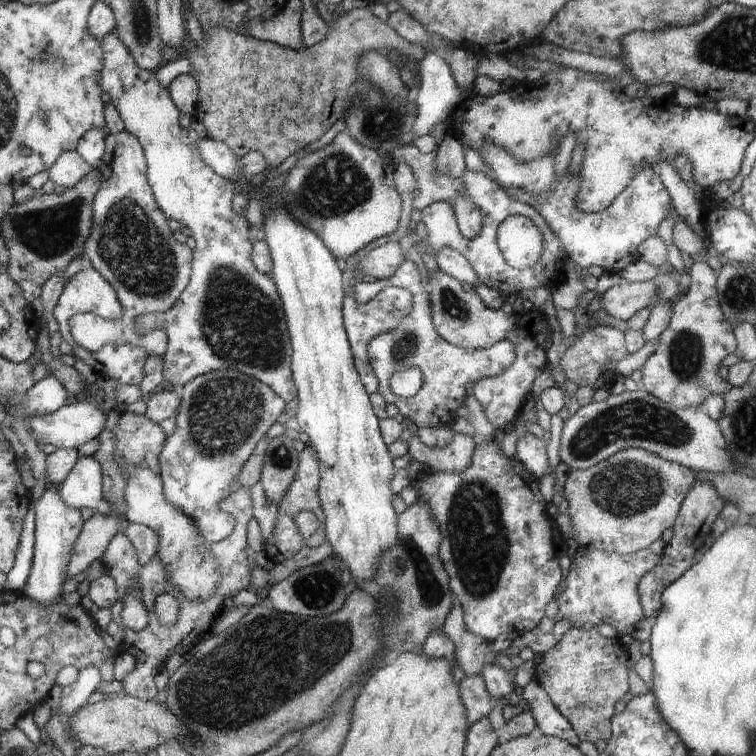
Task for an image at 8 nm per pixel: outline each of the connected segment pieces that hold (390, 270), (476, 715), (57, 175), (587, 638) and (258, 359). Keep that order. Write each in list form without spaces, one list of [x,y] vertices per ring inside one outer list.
[[[390,241],[363,256],[356,272],[362,271],[366,276],[377,279],[390,278],[404,259],[399,242]]]
[[[472,674],[462,679],[460,698],[466,710],[466,718],[470,725],[482,720],[492,712],[492,696],[486,690],[486,684],[481,674]]]
[[[78,151],[62,152],[54,166],[48,170],[49,179],[66,190],[74,188],[93,167],[78,154]]]
[[[597,627],[568,629],[557,644],[535,665],[535,679],[548,694],[556,710],[572,725],[581,741],[608,742],[616,702],[628,694],[627,640],[603,636]]]
[[[112,32],[101,40],[103,47],[103,67],[98,79],[101,90],[108,102],[118,110],[125,131],[132,134],[142,146],[147,160],[147,179],[152,188],[158,208],[166,218],[181,222],[192,230],[196,247],[193,250],[191,275],[188,286],[174,302],[174,306],[163,313],[140,314],[134,324],[138,336],[162,330],[167,338],[167,349],[161,366],[164,378],[179,389],[187,382],[216,370],[235,369],[242,374],[253,376],[274,390],[290,406],[295,404],[297,388],[291,370],[293,353],[289,330],[282,308],[280,296],[271,275],[262,274],[252,262],[253,233],[245,217],[234,212],[232,198],[237,189],[231,182],[218,174],[200,158],[194,144],[194,135],[184,129],[179,122],[180,111],[170,98],[168,88],[164,88],[155,71],[147,71],[137,65],[134,57],[117,35]]]

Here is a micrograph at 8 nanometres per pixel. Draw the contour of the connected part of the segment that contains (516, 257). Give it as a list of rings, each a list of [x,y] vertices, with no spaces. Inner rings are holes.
[[[514,215],[497,228],[496,242],[506,262],[518,270],[534,266],[542,258],[544,238],[529,218]]]

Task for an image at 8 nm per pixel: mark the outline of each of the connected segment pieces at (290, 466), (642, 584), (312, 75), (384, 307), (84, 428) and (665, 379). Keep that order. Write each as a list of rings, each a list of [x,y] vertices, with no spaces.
[[[286,434],[271,439],[264,457],[260,484],[264,495],[276,505],[282,502],[286,490],[296,476],[299,452],[294,449],[294,441]]]
[[[696,480],[692,490],[688,492],[686,498],[683,500],[681,509],[679,510],[676,522],[673,526],[673,537],[664,547],[664,551],[660,557],[660,562],[654,570],[646,572],[640,580],[638,585],[638,594],[642,608],[644,609],[644,616],[648,618],[656,618],[660,608],[662,608],[663,590],[666,590],[672,582],[676,582],[679,576],[684,572],[690,570],[690,567],[695,563],[697,557],[700,555],[704,542],[712,532],[712,524],[714,520],[721,514],[725,502],[720,498],[720,495],[710,482],[706,480]]]
[[[337,8],[335,15],[336,20],[329,26],[328,38],[301,51],[261,41],[250,35],[242,36],[222,26],[210,26],[203,30],[204,44],[197,45],[198,50],[190,52],[186,58],[194,68],[193,77],[199,88],[197,118],[205,126],[207,137],[223,142],[238,159],[256,151],[265,158],[268,169],[276,168],[286,158],[320,139],[340,118],[344,100],[357,81],[358,60],[364,52],[398,51],[416,64],[427,54],[424,48],[398,36],[386,21],[374,15],[369,8],[356,8],[350,12]]]
[[[388,286],[386,290],[370,300],[367,304],[360,304],[356,302],[350,295],[345,295],[344,304],[342,308],[344,328],[347,332],[347,337],[351,346],[352,358],[358,371],[358,376],[364,385],[364,390],[368,394],[378,393],[378,380],[372,372],[370,360],[368,360],[368,344],[369,341],[382,332],[387,332],[398,326],[406,316],[410,314],[410,308],[413,304],[412,293],[401,288],[394,288]]]
[[[85,398],[66,404],[50,414],[34,414],[30,418],[30,434],[38,446],[55,446],[56,448],[75,448],[94,440],[108,427],[110,417],[106,417],[101,406],[89,404]]]
[[[696,262],[688,271],[690,286],[672,307],[667,329],[656,338],[655,352],[642,368],[641,382],[654,398],[676,408],[701,408],[710,396],[723,396],[732,388],[722,370],[722,360],[736,352],[733,328],[718,299],[717,275],[707,262]]]

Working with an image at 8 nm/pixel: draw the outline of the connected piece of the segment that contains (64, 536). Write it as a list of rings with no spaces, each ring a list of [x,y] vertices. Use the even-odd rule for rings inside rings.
[[[47,484],[40,499],[34,504],[35,516],[35,545],[33,563],[24,588],[19,592],[24,599],[30,598],[34,604],[50,606],[64,592],[62,585],[66,580],[66,570],[70,564],[74,542],[79,538],[83,520],[80,509],[68,508],[68,504],[60,498],[58,487]]]

